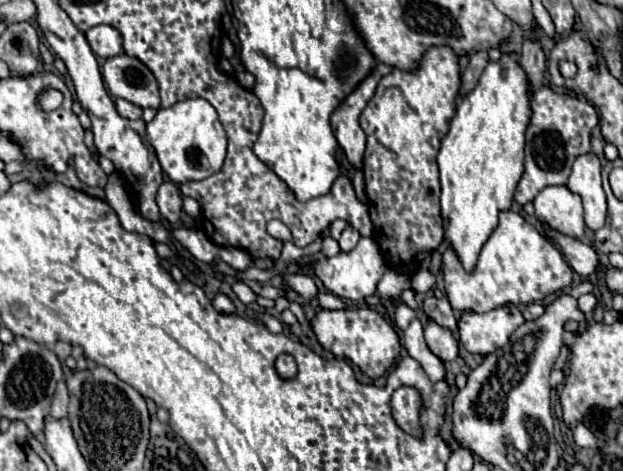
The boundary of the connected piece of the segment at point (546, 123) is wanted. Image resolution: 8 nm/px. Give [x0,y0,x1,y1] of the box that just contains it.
[514,85,598,205]

